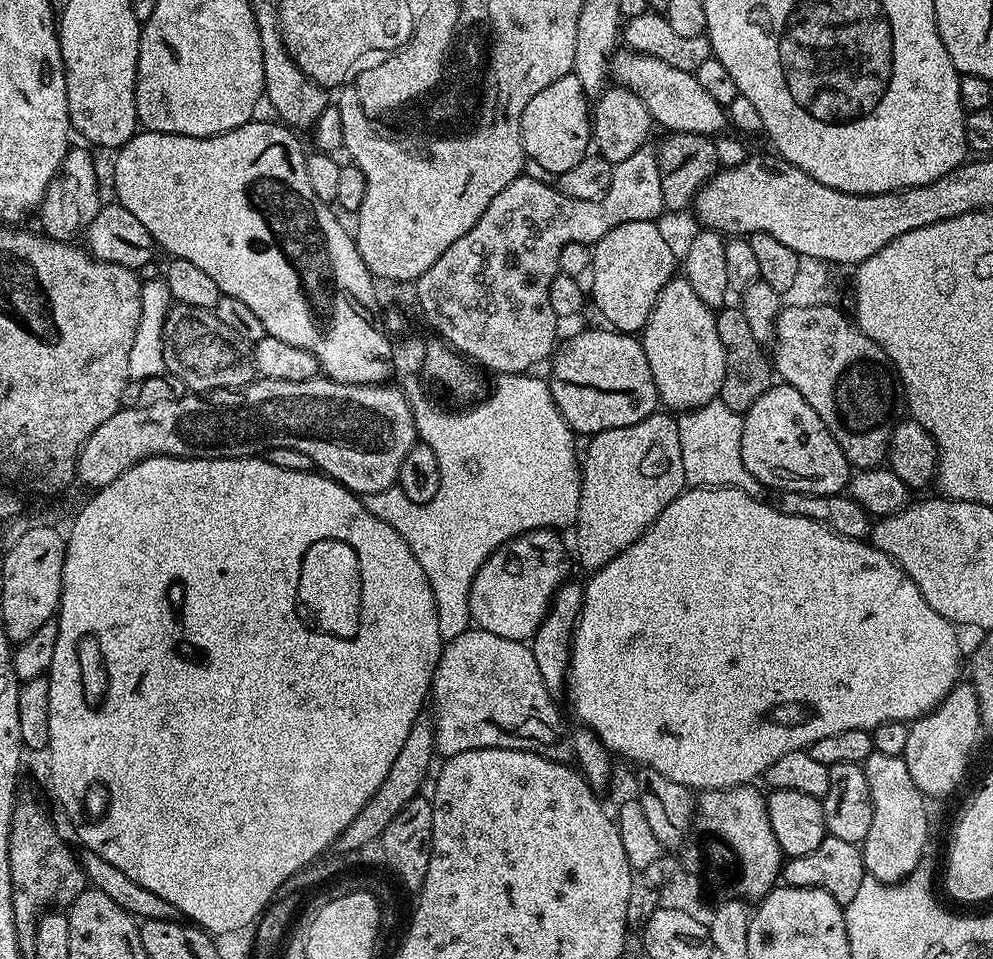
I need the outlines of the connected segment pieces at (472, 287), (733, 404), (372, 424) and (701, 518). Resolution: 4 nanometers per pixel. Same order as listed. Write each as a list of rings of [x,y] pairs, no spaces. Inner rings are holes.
[[[645,146],[634,150],[630,158],[625,158],[612,166],[612,184],[597,200],[579,200],[562,194],[559,187],[535,180],[529,174],[521,174],[486,206],[482,218],[458,238],[415,281],[416,300],[428,319],[428,324],[437,332],[439,339],[454,352],[460,353],[473,365],[481,369],[489,368],[492,374],[531,373],[535,364],[540,364],[553,355],[557,347],[556,324],[558,317],[550,310],[550,282],[560,271],[558,254],[567,244],[595,246],[614,226],[622,222],[639,220],[659,221],[666,209],[662,198],[662,178],[658,170],[657,149]]]
[[[725,306],[716,312],[718,338],[722,341],[722,350],[726,354],[726,378],[722,378],[721,402],[732,411],[746,413],[758,398],[774,383],[774,365],[766,351],[765,345],[754,338],[750,325],[746,323],[746,314],[739,306]],[[765,351],[765,352],[764,352]]]
[[[257,378],[251,380],[244,388],[233,388],[207,394],[184,394],[188,396],[180,396],[177,400],[156,400],[153,404],[142,405],[141,408],[124,406],[121,407],[119,412],[115,412],[110,418],[106,418],[106,422],[102,422],[102,426],[98,426],[98,430],[94,430],[94,434],[90,434],[90,438],[86,438],[86,442],[77,456],[76,476],[79,483],[89,484],[89,489],[99,490],[105,488],[110,482],[114,482],[114,478],[126,474],[126,470],[130,470],[138,462],[142,462],[146,458],[173,456],[174,458],[213,460],[214,458],[256,456],[272,447],[289,447],[293,450],[302,450],[302,454],[307,454],[311,458],[313,465],[323,475],[330,477],[331,480],[338,481],[342,487],[350,489],[351,492],[357,493],[361,497],[366,494],[381,492],[393,487],[399,481],[402,462],[406,458],[406,454],[410,454],[410,450],[418,443],[415,422],[408,400],[399,387],[394,386],[394,388],[391,388],[390,385],[391,383],[388,382],[382,384],[343,384],[337,380],[329,380],[327,378],[303,380],[302,382],[282,382],[281,380]]]
[[[689,487],[658,514],[657,520],[650,525],[643,536],[638,537],[632,545],[622,550],[604,568],[593,571],[588,576],[589,580],[586,580],[584,584],[584,601],[580,618],[576,621],[576,632],[572,636],[566,673],[566,693],[568,692],[568,700],[572,703],[573,714],[584,723],[581,725],[587,731],[594,733],[601,740],[609,753],[615,754],[617,757],[619,757],[618,755],[625,756],[626,759],[633,760],[636,766],[658,770],[658,774],[693,790],[713,792],[719,788],[743,788],[756,782],[752,780],[758,779],[759,776],[761,779],[767,773],[768,768],[774,766],[774,762],[778,762],[778,758],[782,758],[782,754],[807,750],[814,742],[818,742],[818,738],[826,738],[829,734],[842,734],[842,730],[871,730],[882,722],[916,720],[919,716],[924,716],[933,708],[937,708],[946,698],[946,694],[950,694],[950,690],[956,687],[961,679],[960,640],[956,637],[957,625],[942,618],[942,614],[938,614],[938,610],[934,610],[934,606],[930,606],[930,602],[926,602],[926,598],[922,598],[922,590],[918,590],[916,583],[886,553],[873,548],[871,543],[864,540],[851,540],[845,536],[839,536],[828,525],[820,524],[816,520],[782,514],[777,508],[772,507],[771,503],[764,501],[763,504],[761,500],[740,489]]]

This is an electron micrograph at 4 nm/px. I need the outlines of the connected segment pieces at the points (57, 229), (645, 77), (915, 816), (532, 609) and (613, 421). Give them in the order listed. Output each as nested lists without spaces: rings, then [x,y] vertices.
[[[71,147],[61,163],[61,168],[47,187],[38,209],[41,231],[53,240],[69,241],[76,232],[81,233],[99,212],[102,199],[98,192],[96,164],[87,147]]]
[[[620,50],[613,55],[610,72],[619,87],[630,89],[638,94],[638,98],[642,98],[642,102],[646,102],[646,110],[650,110],[653,121],[659,127],[661,124],[668,128],[664,130],[669,133],[685,132],[715,137],[729,127],[725,105],[714,102],[693,73],[677,70],[658,58],[631,50]]]
[[[874,750],[864,759],[862,767],[874,802],[874,822],[870,822],[870,834],[866,834],[862,845],[864,871],[884,884],[894,884],[906,879],[922,862],[920,855],[928,844],[926,797],[914,786],[903,756]]]
[[[552,528],[534,529],[522,533],[502,545],[496,552],[489,554],[470,586],[468,601],[472,624],[490,634],[498,634],[498,638],[531,641],[532,635],[548,615],[548,608],[552,604],[554,594],[560,589],[561,584],[569,579],[568,554],[570,558],[569,549],[568,552],[564,549],[559,534]]]
[[[588,328],[570,337],[565,344],[563,341],[550,360],[553,400],[572,431],[584,435],[584,438],[591,438],[598,432],[614,430],[616,427],[633,426],[655,413],[658,408],[654,374],[650,374],[650,362],[646,362],[643,343],[635,335],[604,328]]]

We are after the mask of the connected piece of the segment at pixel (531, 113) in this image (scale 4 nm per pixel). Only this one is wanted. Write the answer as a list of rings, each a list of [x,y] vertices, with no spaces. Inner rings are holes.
[[[575,74],[558,78],[558,82],[550,82],[546,90],[538,90],[538,94],[526,102],[526,110],[522,110],[522,146],[525,157],[531,163],[533,160],[542,171],[559,174],[574,170],[574,166],[589,155],[591,144],[590,100]]]

